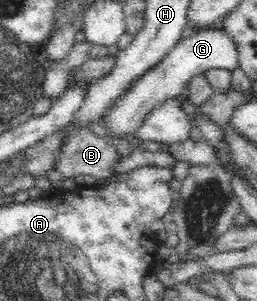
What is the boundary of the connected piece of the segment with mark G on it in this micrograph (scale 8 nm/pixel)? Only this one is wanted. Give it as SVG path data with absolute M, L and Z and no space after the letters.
M200 28L189 30L168 52L155 70L150 70L138 83L135 83L126 96L122 96L104 116L104 125L110 127L106 135L110 141L118 138L123 132L135 135L139 122L147 112L166 97L178 97L184 91L190 78L213 69L225 69L230 72L239 66L238 49L232 35L223 28Z

